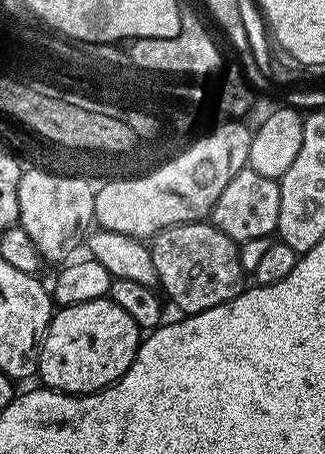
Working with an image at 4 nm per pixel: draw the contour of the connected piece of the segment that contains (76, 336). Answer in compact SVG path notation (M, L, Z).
M108 297L62 306L50 319L49 328L45 330L45 337L41 341L37 356L37 375L45 382L42 384L48 390L63 391L67 395L90 395L93 391L102 391L115 380L121 379L123 373L127 373L137 356L142 338L142 328L137 327L135 321L131 321L131 316L123 313L123 309L119 309L119 305L115 305Z

